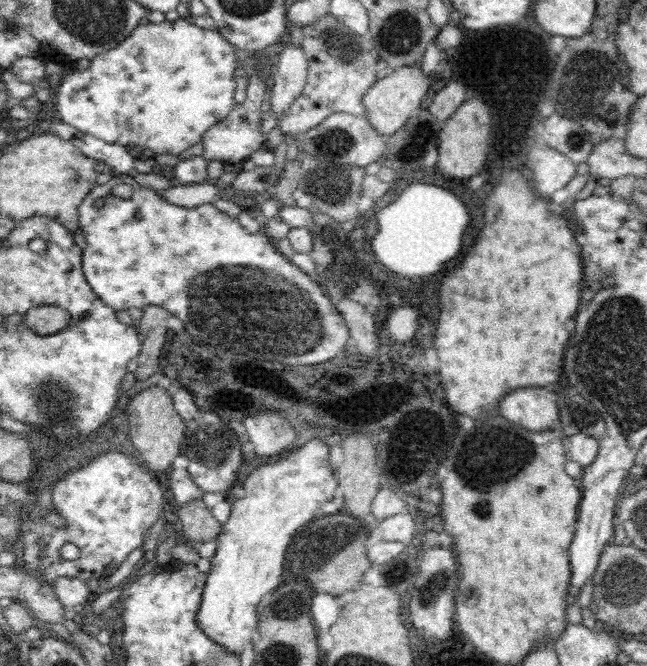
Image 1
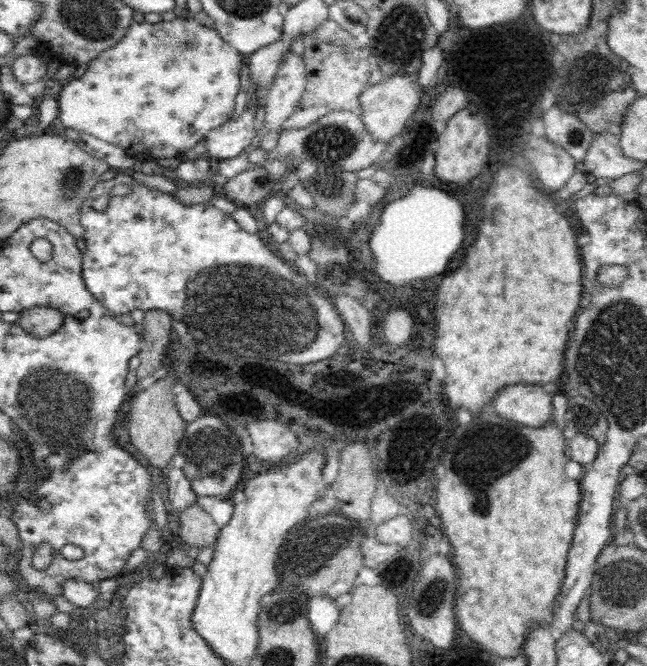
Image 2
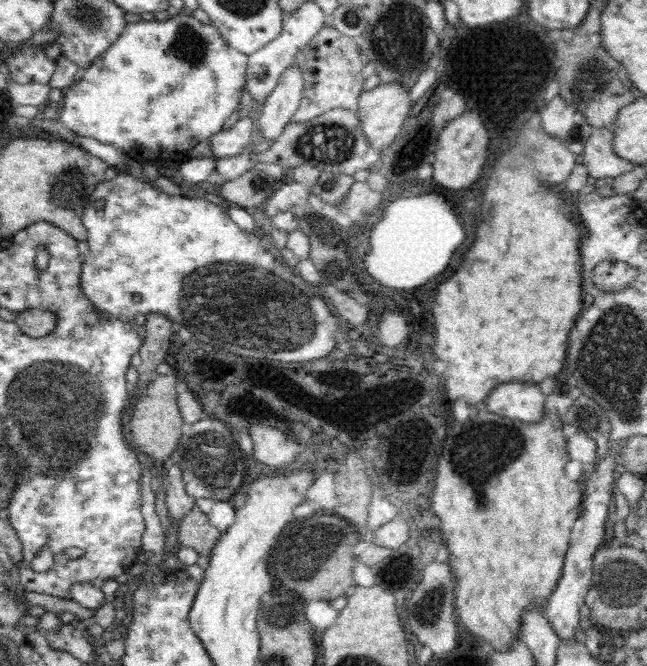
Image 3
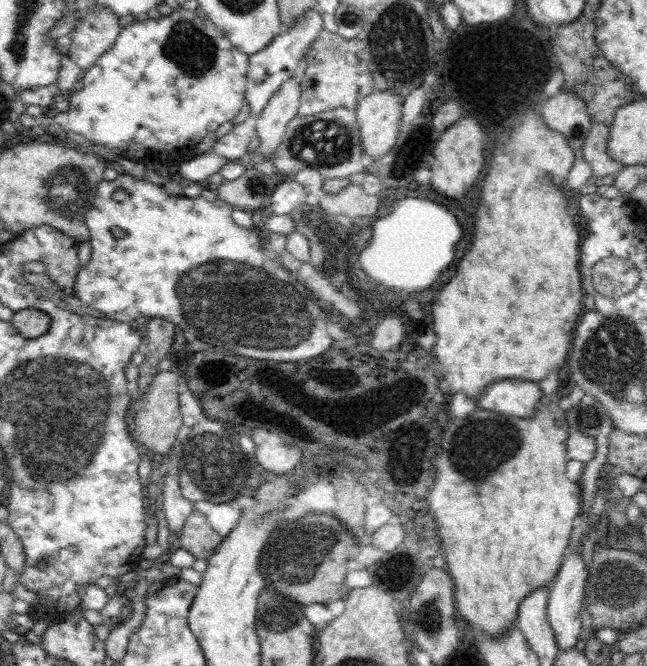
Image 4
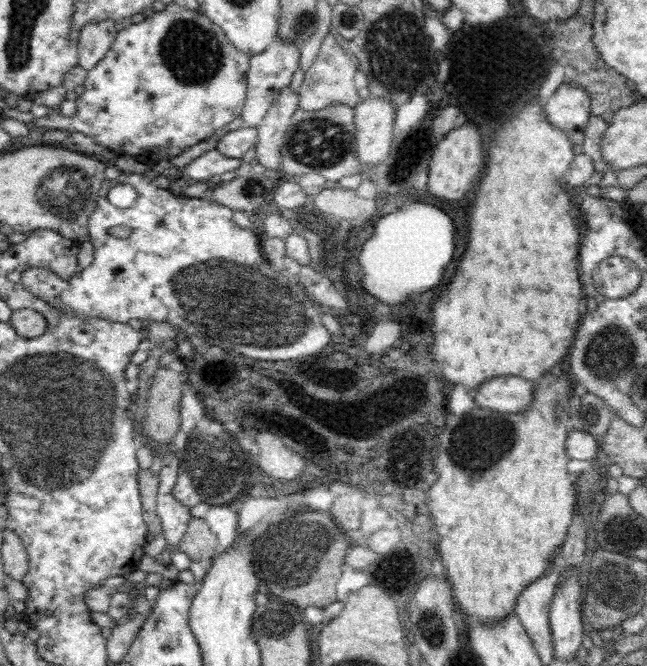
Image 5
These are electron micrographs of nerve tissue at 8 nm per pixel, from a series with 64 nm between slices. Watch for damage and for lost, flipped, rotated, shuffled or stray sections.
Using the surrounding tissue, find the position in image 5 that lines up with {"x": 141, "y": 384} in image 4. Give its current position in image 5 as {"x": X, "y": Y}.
{"x": 141, "y": 384}

